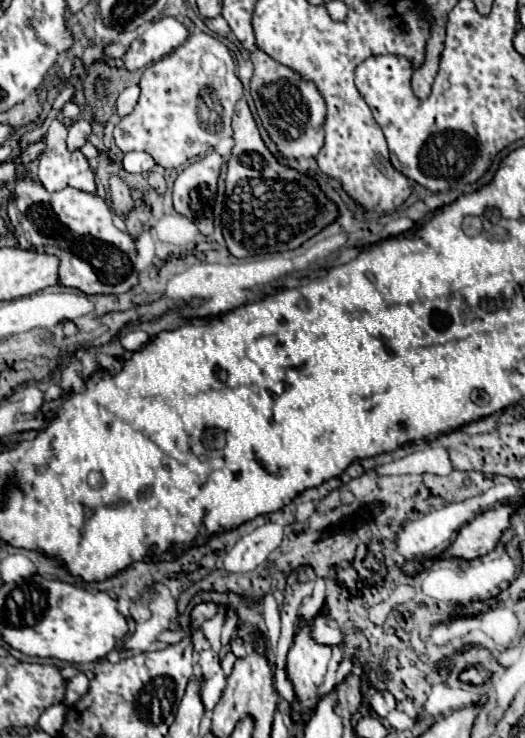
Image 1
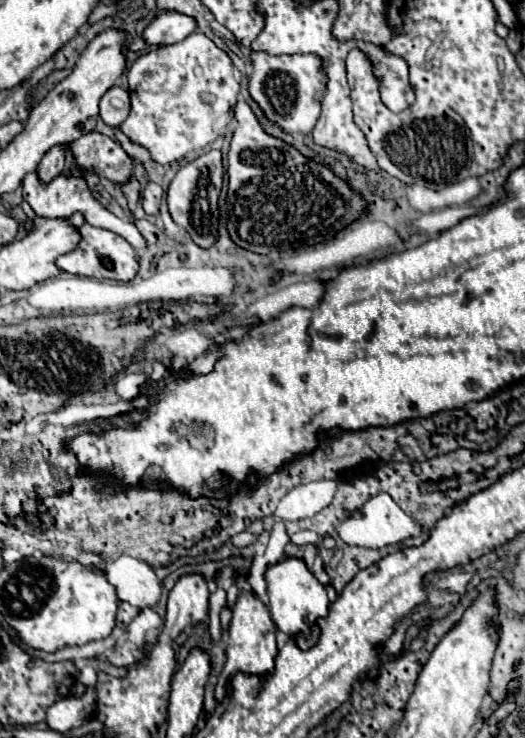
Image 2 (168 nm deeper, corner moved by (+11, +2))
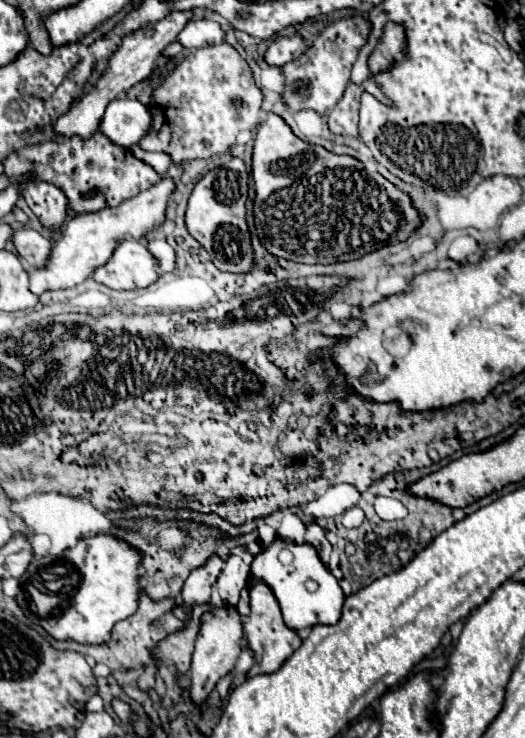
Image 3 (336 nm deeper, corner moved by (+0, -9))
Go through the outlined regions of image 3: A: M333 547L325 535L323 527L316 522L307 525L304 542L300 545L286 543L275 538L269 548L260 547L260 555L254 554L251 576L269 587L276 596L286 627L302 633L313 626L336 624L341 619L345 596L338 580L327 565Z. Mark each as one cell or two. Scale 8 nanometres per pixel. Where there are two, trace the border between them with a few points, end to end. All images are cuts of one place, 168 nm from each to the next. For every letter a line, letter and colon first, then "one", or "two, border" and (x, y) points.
A: two, border (302, 542), (310, 545), (326, 566)

